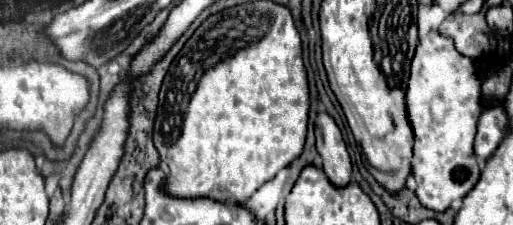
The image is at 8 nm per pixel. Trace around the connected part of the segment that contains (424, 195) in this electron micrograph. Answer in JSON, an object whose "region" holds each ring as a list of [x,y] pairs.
{"region":[[[436,29],[418,43],[408,81],[408,119],[414,129],[412,175],[418,183],[416,197],[426,209],[458,207],[480,177],[472,143],[476,121],[484,109],[480,99],[482,67],[480,61],[460,55],[452,41],[438,35]]]}

